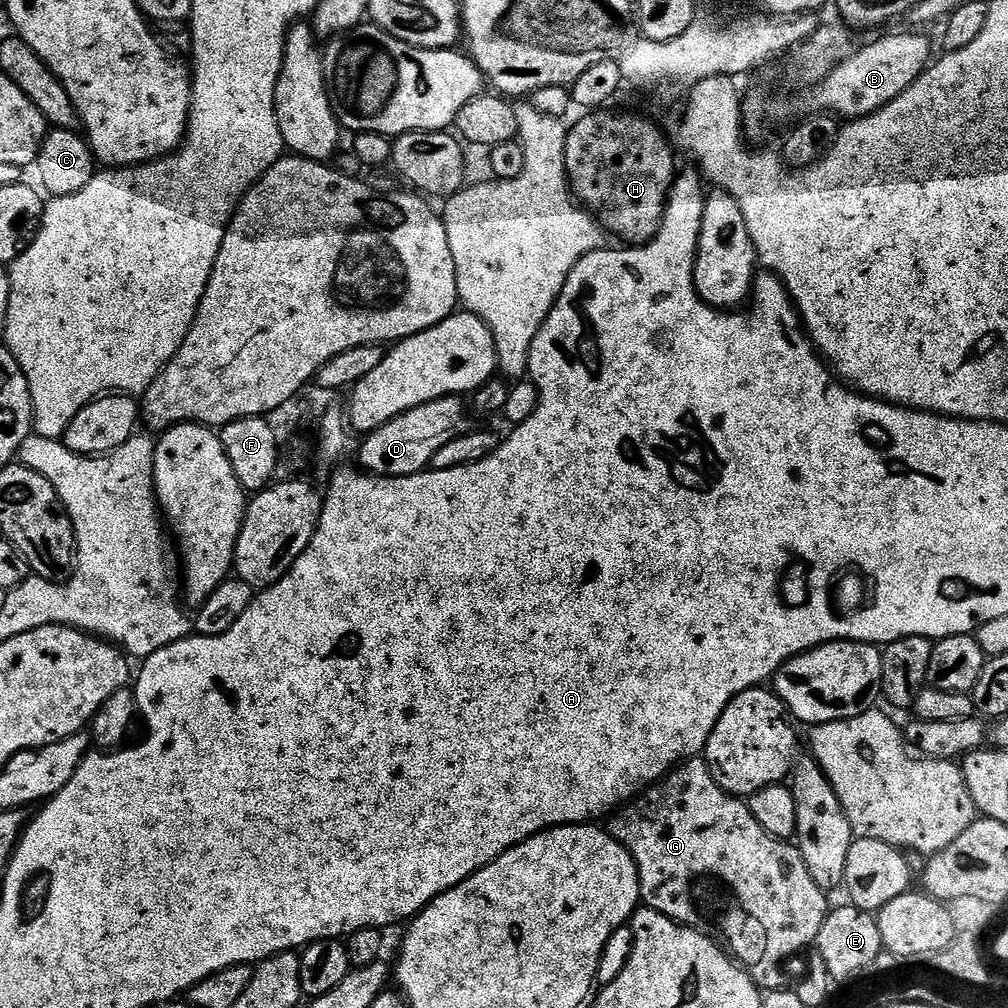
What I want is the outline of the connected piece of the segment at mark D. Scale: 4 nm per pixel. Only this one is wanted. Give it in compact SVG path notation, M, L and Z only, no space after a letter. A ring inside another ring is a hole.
M447 396L422 406L414 406L414 410L398 414L398 418L363 437L359 467L374 476L416 476L431 465L434 454L438 454L446 442L465 436L470 431L468 420L469 409L459 396Z

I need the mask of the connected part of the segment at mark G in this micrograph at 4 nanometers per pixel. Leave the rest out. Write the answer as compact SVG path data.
M703 758L685 760L683 764L673 768L659 782L645 788L627 806L621 807L616 815L611 817L613 820L606 824L606 828L611 836L619 844L624 845L628 853L634 858L638 878L640 879L640 899L643 907L653 908L663 916L675 920L676 923L685 924L688 928L698 930L703 936L715 940L744 971L752 976L752 981L761 989L771 990L781 987L785 980L783 974L776 967L787 956L802 951L807 944L809 946L815 945L818 934L824 925L824 919L830 911L830 903L828 904L829 893L820 888L818 882L814 882L814 878L810 878L810 870L806 870L806 862L802 858L799 847L795 843L779 840L770 834L766 834L766 830L762 830L762 826L758 826L754 814L750 814L747 803L743 799L732 796L726 790L722 790L717 786L708 769L708 761Z

